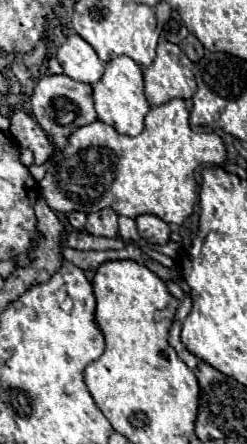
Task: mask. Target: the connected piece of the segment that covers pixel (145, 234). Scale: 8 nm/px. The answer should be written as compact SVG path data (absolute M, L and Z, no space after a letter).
M144 214L136 218L138 234L142 240L152 244L166 244L170 240L170 226L154 214Z

